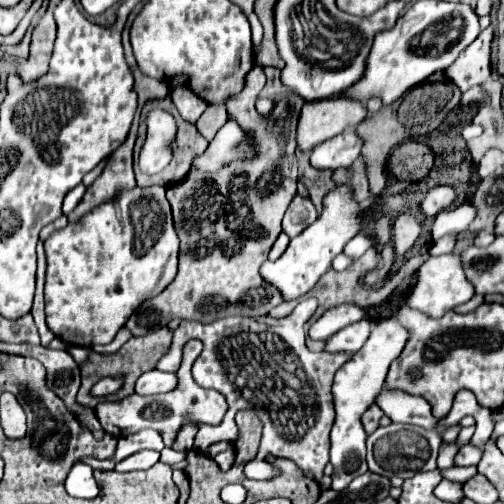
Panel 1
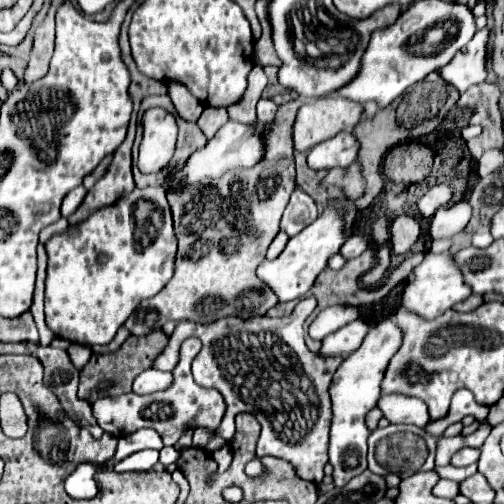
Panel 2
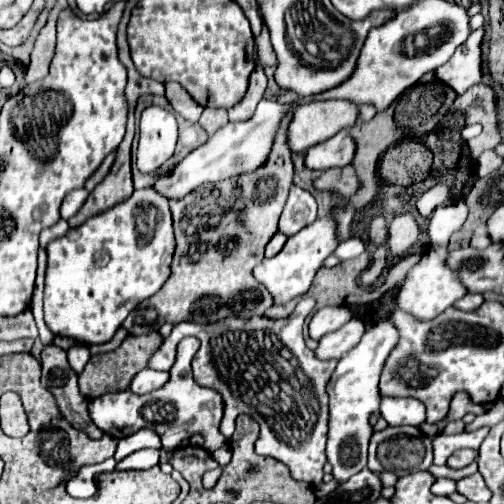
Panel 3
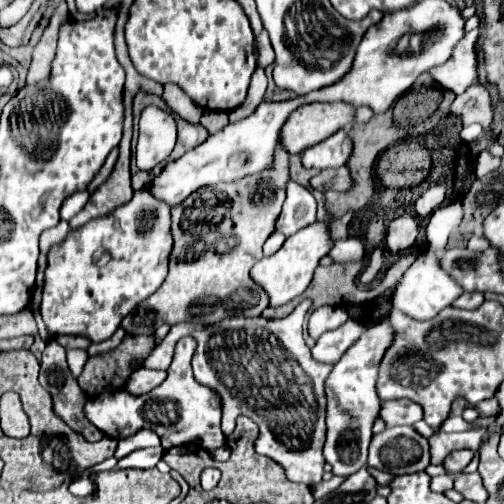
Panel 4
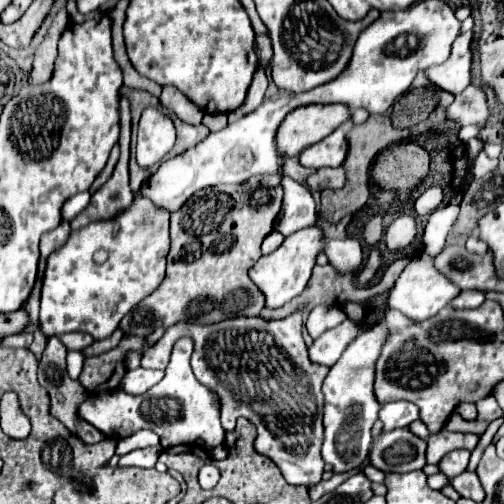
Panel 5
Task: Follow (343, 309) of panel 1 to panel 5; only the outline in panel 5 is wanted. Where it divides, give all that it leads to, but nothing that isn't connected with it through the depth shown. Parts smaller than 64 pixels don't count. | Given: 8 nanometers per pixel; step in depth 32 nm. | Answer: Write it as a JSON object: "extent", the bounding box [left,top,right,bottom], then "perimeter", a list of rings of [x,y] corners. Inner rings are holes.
{"extent":[306,306,346,338],"perimeter":[[[316,306],[312,308],[308,320],[306,320],[306,330],[312,338],[318,338],[322,332],[326,332],[328,328],[338,326],[340,322],[346,320],[346,314],[342,312],[342,308],[336,306]]]}

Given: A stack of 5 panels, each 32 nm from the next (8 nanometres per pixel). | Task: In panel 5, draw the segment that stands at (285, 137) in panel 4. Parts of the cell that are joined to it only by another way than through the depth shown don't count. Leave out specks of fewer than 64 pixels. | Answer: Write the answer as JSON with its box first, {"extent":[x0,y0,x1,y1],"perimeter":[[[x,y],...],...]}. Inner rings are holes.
{"extent":[276,104,350,156],"perimeter":[[[310,104],[292,110],[276,132],[276,148],[282,156],[296,156],[304,148],[326,138],[350,118],[344,104]]]}

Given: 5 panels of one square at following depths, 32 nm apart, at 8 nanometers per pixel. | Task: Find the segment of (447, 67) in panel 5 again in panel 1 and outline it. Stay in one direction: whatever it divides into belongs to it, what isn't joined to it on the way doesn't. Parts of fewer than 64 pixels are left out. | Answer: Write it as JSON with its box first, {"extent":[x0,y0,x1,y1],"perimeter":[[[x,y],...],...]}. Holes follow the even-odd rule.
{"extent":[444,30,492,92],"perimeter":[[[492,30],[480,32],[480,36],[463,50],[452,66],[444,70],[446,80],[456,84],[460,92],[466,92],[468,88],[482,84],[490,76],[490,40]]]}

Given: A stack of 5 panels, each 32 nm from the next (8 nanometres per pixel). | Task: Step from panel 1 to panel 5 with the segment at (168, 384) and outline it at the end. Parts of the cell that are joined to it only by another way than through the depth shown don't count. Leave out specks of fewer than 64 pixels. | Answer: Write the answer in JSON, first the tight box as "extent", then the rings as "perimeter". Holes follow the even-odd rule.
{"extent":[118,368,164,394],"perimeter":[[[144,368],[128,370],[118,388],[128,394],[144,394],[148,388],[158,384],[162,376],[164,376],[162,370],[144,370]]]}

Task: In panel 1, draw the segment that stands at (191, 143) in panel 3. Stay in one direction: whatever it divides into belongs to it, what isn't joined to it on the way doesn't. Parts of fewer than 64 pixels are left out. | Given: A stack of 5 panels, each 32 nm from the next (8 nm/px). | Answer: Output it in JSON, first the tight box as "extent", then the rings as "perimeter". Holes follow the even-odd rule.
{"extent":[144,98,208,184],"perimeter":[[[160,98],[160,100],[150,100],[146,106],[144,106],[144,112],[148,106],[158,106],[158,108],[164,108],[168,110],[174,118],[176,118],[176,124],[178,124],[178,136],[176,136],[176,148],[174,148],[174,162],[168,170],[164,170],[162,174],[158,174],[158,180],[162,180],[164,184],[168,182],[174,182],[174,180],[180,180],[184,178],[184,174],[188,172],[190,168],[190,162],[196,154],[204,152],[206,146],[208,146],[208,140],[204,140],[204,136],[200,136],[198,128],[186,120],[182,120],[182,116],[178,114],[178,110],[174,108],[172,100],[170,98]]]}

